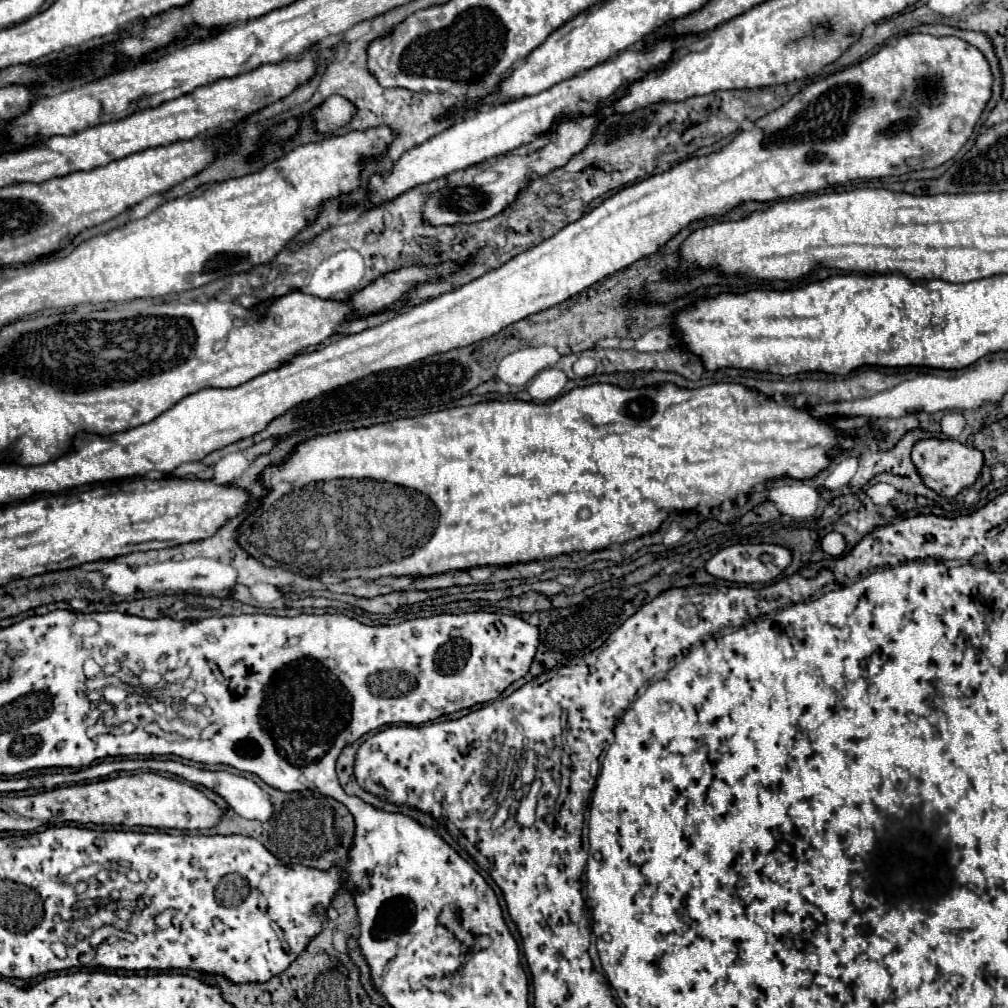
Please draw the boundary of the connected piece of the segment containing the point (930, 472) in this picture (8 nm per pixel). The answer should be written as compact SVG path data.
M922 440L916 442L912 448L912 462L918 468L918 474L922 478L922 482L932 488L934 492L954 498L962 488L972 486L984 466L984 456L980 454L980 450L970 448L966 444L960 444L956 440Z

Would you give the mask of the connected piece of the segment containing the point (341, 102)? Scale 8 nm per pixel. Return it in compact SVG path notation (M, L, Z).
M332 96L328 98L328 102L324 102L320 108L316 108L312 112L314 120L316 120L316 128L322 134L334 132L336 126L344 126L344 122L348 122L348 118L352 118L352 104L346 98L340 96Z

